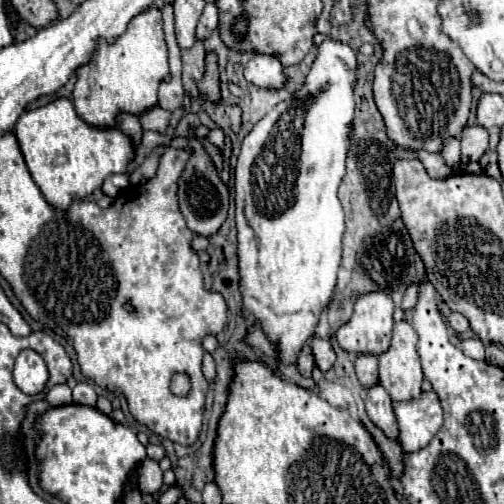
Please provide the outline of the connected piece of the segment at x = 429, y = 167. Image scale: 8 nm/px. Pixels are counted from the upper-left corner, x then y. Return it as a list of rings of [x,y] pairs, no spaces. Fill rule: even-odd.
[[[417,150],[417,158],[423,162],[427,174],[433,176],[433,178],[445,178],[445,176],[453,174],[453,170],[437,154],[429,154],[425,150]]]

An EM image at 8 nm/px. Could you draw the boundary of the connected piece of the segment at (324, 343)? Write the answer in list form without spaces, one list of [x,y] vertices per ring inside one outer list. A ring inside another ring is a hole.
[[[313,338],[311,342],[311,348],[313,348],[313,356],[315,356],[315,364],[321,372],[327,372],[333,364],[335,364],[335,352],[333,352],[333,346],[329,340],[321,340],[321,338]]]

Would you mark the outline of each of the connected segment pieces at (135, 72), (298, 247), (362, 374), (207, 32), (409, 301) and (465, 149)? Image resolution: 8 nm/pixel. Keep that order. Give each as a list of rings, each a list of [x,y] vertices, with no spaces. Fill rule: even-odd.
[[[151,6],[131,18],[125,34],[121,34],[113,44],[99,40],[99,48],[93,58],[77,68],[77,82],[73,88],[73,102],[77,104],[77,114],[89,124],[109,124],[115,122],[117,112],[131,112],[139,116],[153,104],[157,104],[157,88],[169,76],[167,44],[163,36],[161,10]]]
[[[325,40],[323,44],[319,44],[319,54],[317,60],[313,62],[313,68],[307,74],[307,82],[297,92],[297,104],[295,100],[285,100],[253,126],[253,130],[243,140],[235,168],[235,228],[237,228],[237,260],[239,260],[239,290],[243,296],[243,318],[249,318],[249,314],[255,316],[269,342],[275,344],[275,350],[283,364],[295,364],[303,344],[315,336],[319,314],[329,306],[337,282],[337,270],[341,264],[341,238],[343,238],[343,208],[337,198],[337,188],[345,176],[345,156],[349,150],[349,124],[353,122],[353,112],[355,112],[355,100],[353,100],[355,70],[357,70],[357,56],[349,44],[335,40]]]
[[[357,354],[355,370],[357,370],[357,378],[363,384],[363,388],[377,384],[377,356],[375,354]]]
[[[207,3],[203,8],[196,27],[196,37],[199,40],[207,39],[219,25],[219,11],[215,3]]]
[[[409,284],[409,286],[407,286],[407,292],[403,294],[403,304],[401,304],[401,308],[403,308],[403,310],[411,310],[415,304],[417,304],[417,284]]]
[[[465,126],[461,132],[461,162],[479,160],[489,146],[489,132],[483,126]]]

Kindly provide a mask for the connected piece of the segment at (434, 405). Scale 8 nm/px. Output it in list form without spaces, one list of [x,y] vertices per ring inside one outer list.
[[[433,390],[407,402],[393,402],[393,412],[399,426],[397,442],[405,452],[425,448],[443,424],[441,404]]]

